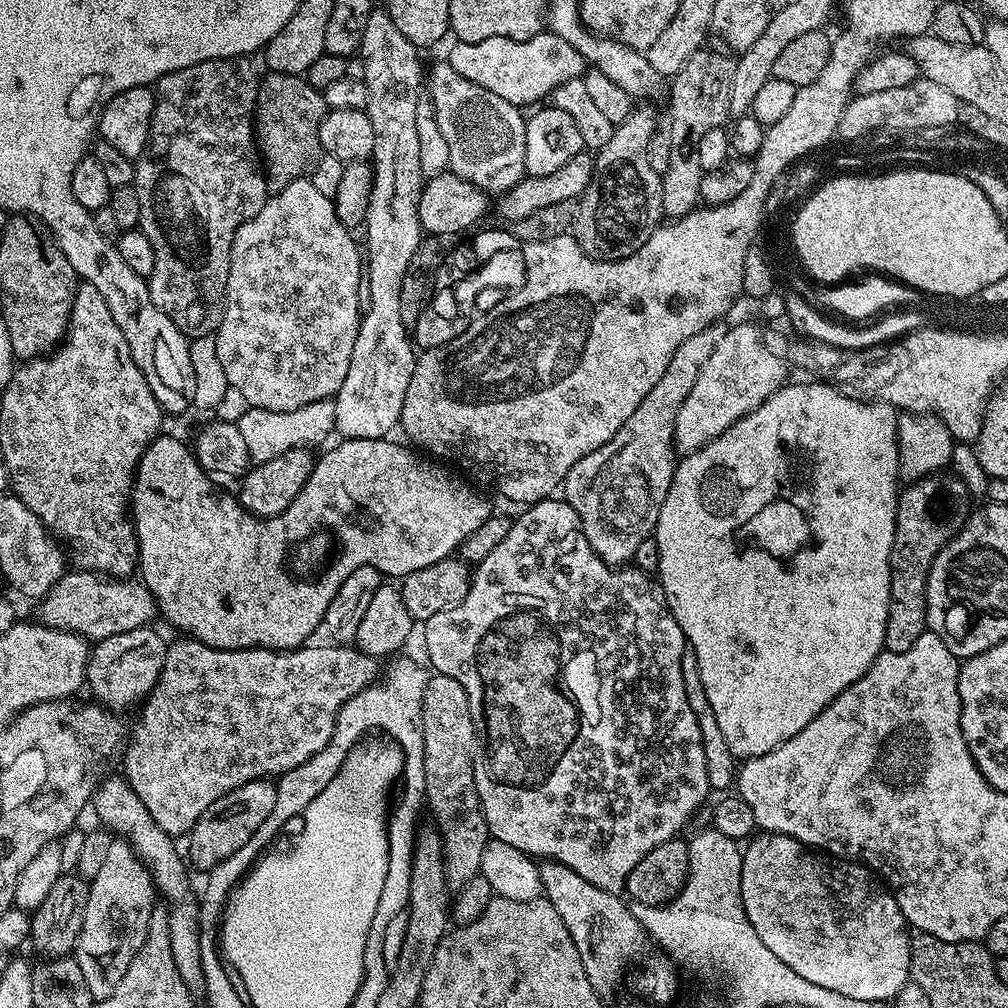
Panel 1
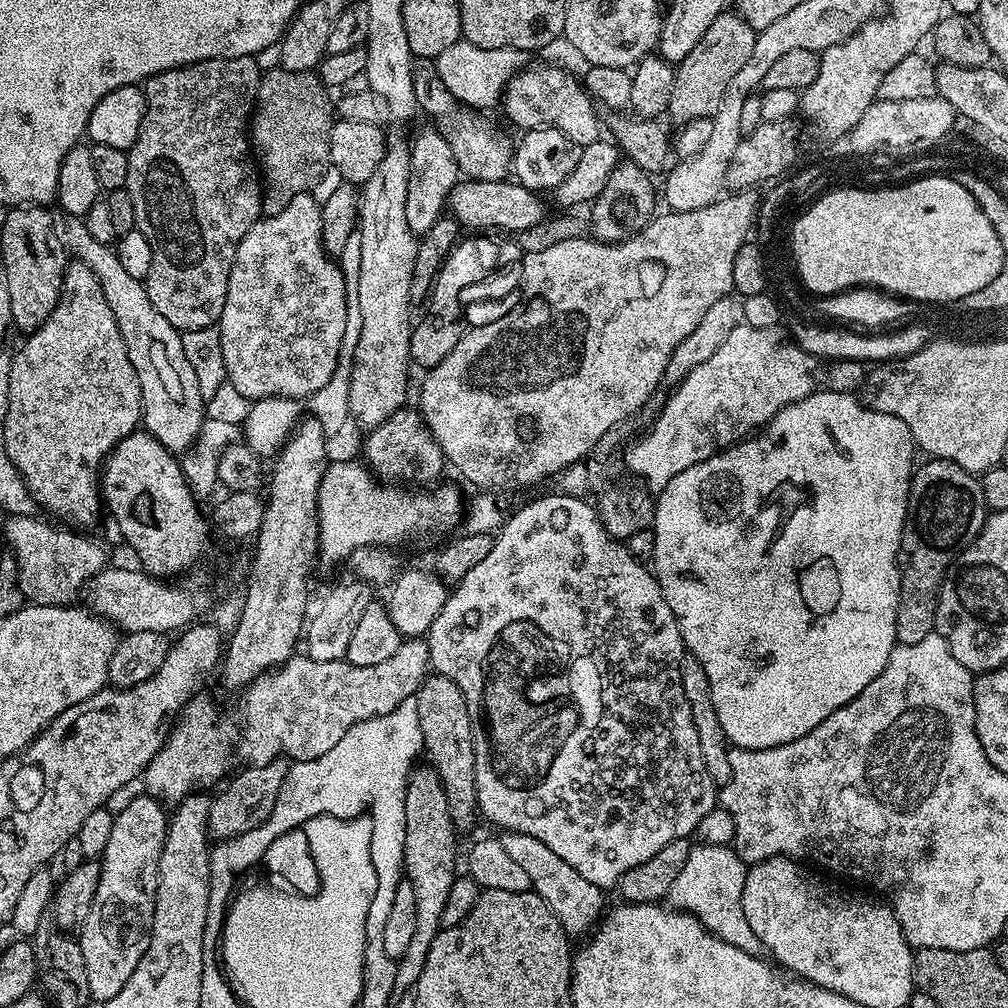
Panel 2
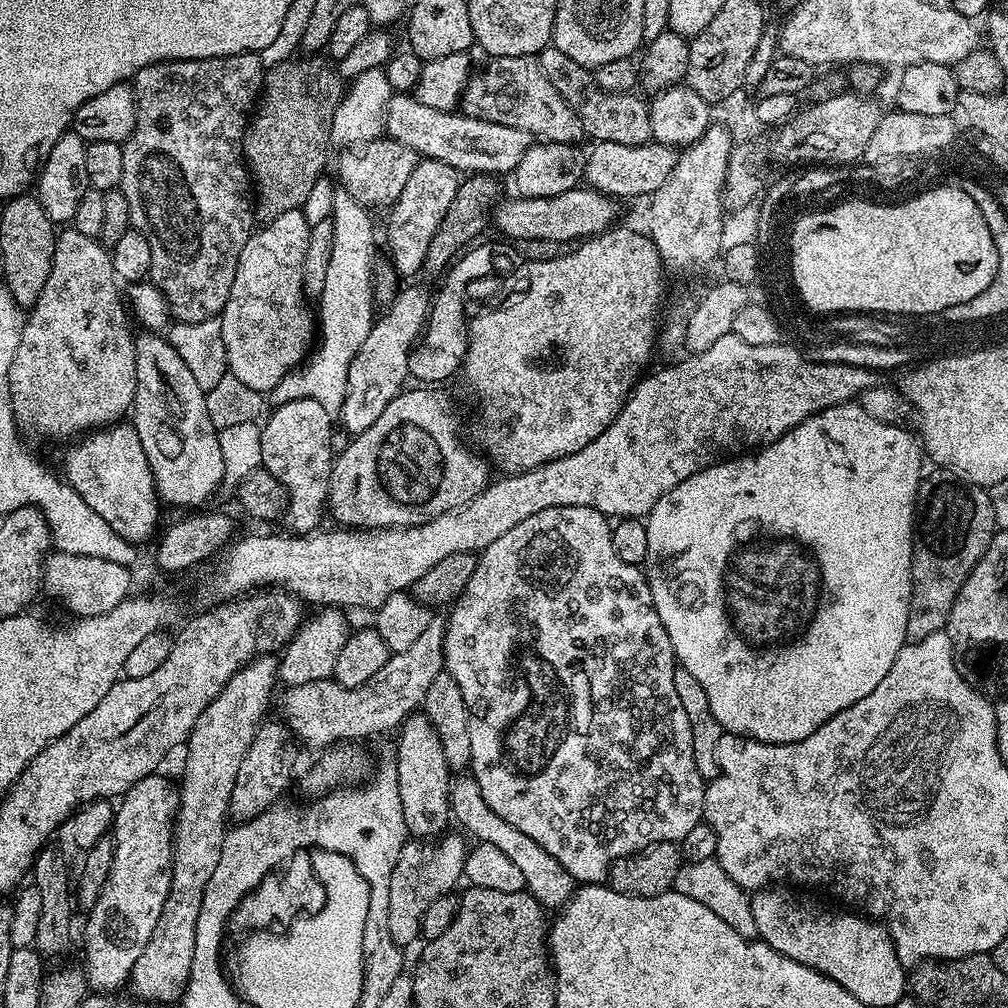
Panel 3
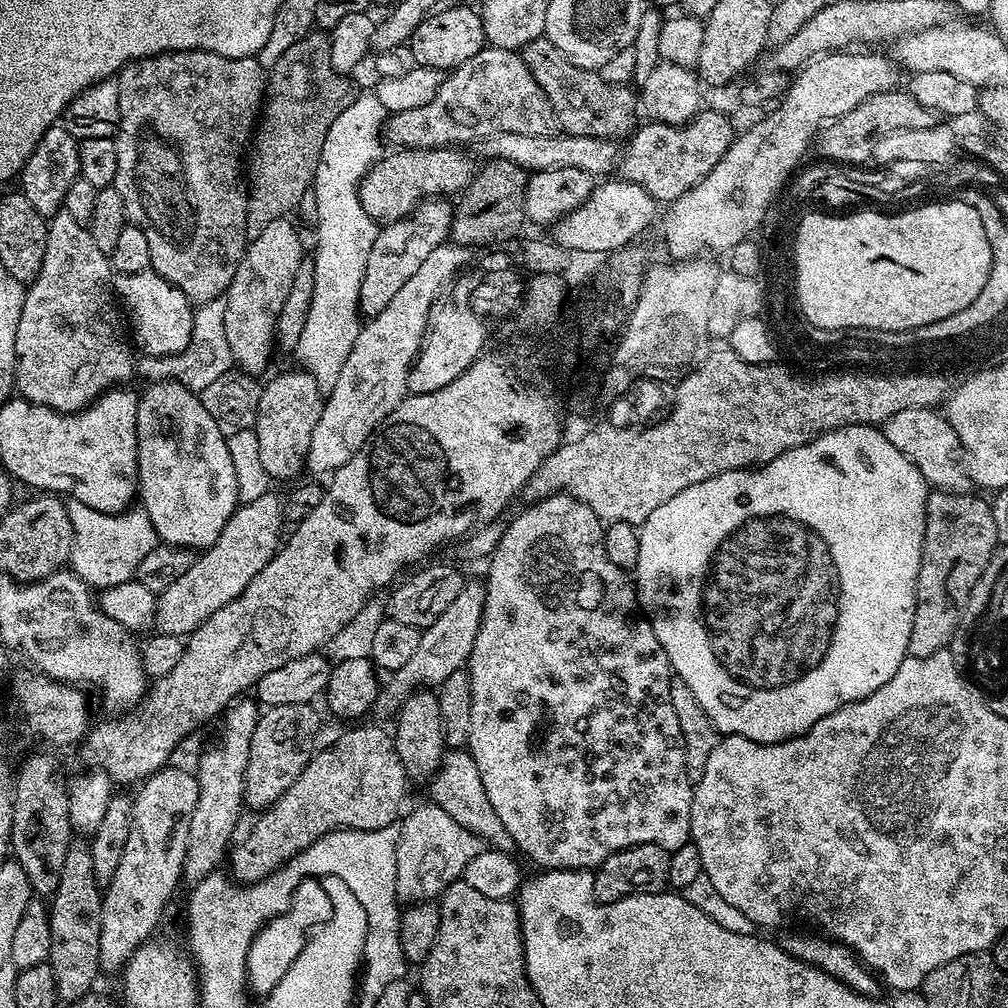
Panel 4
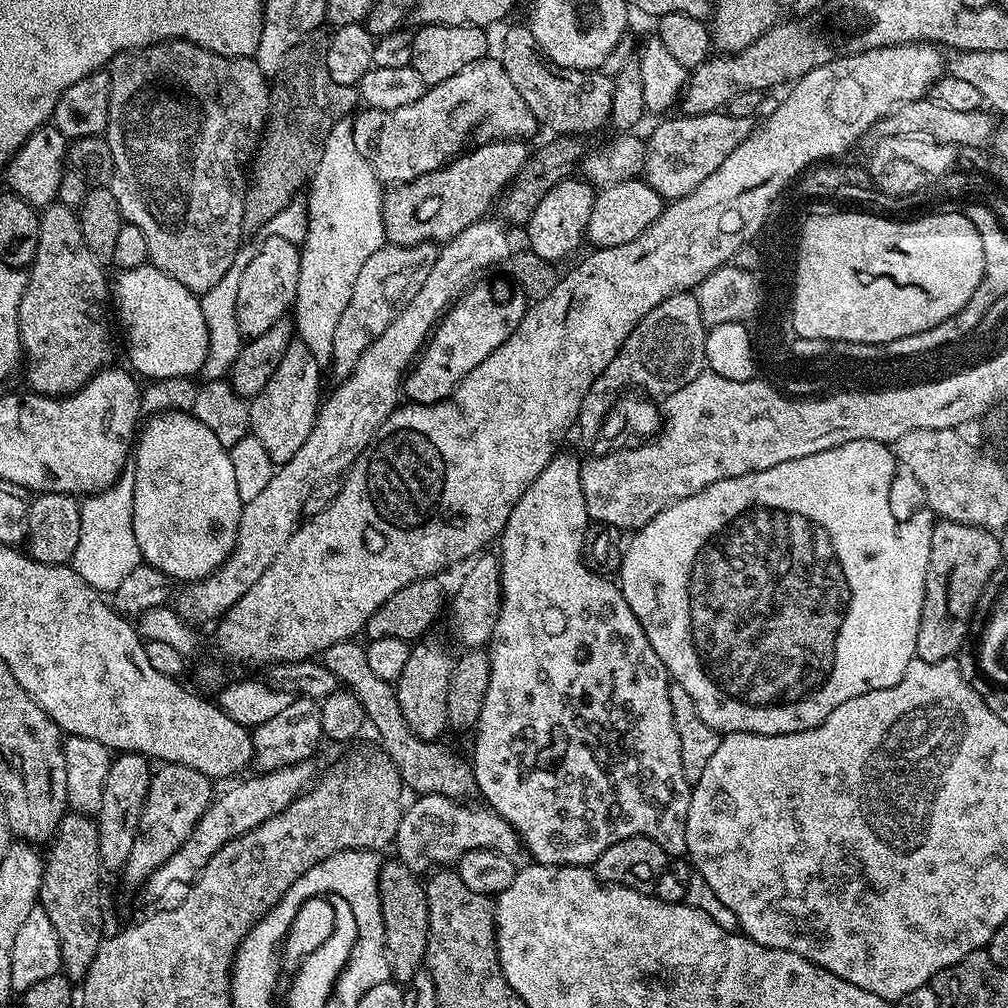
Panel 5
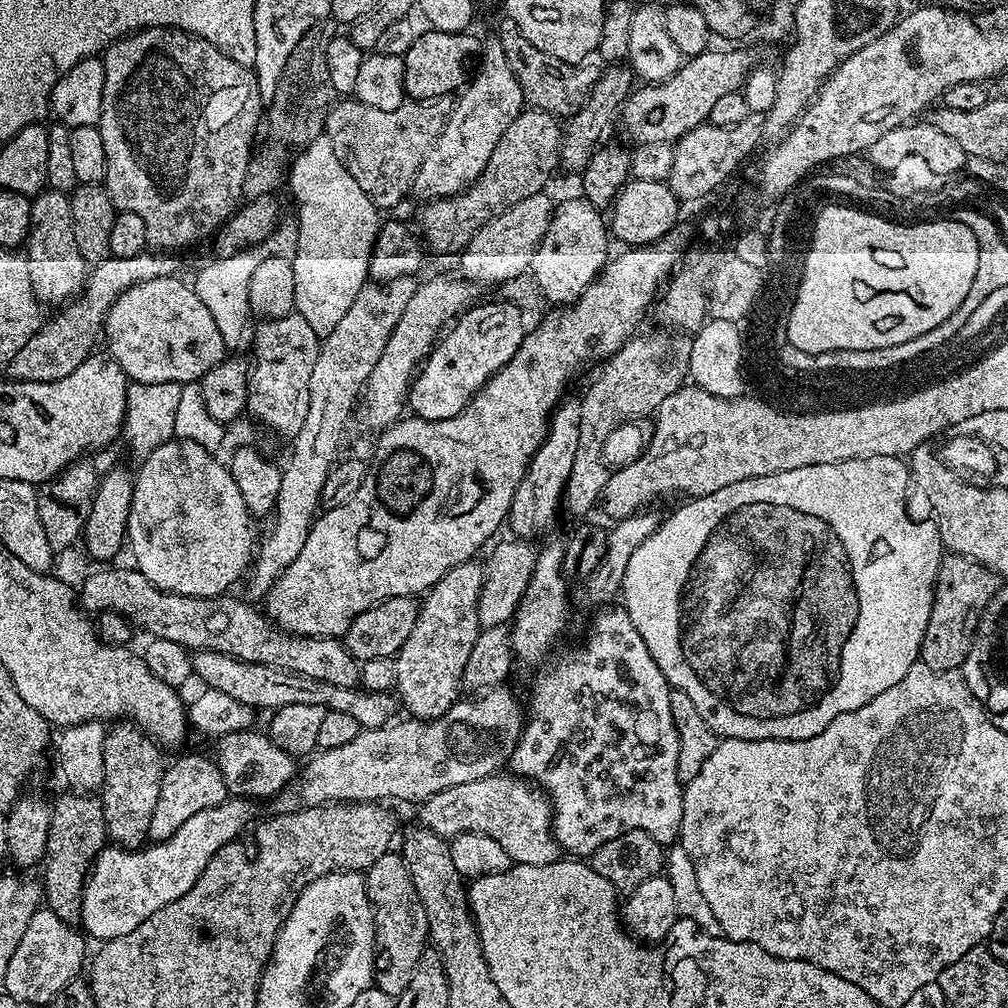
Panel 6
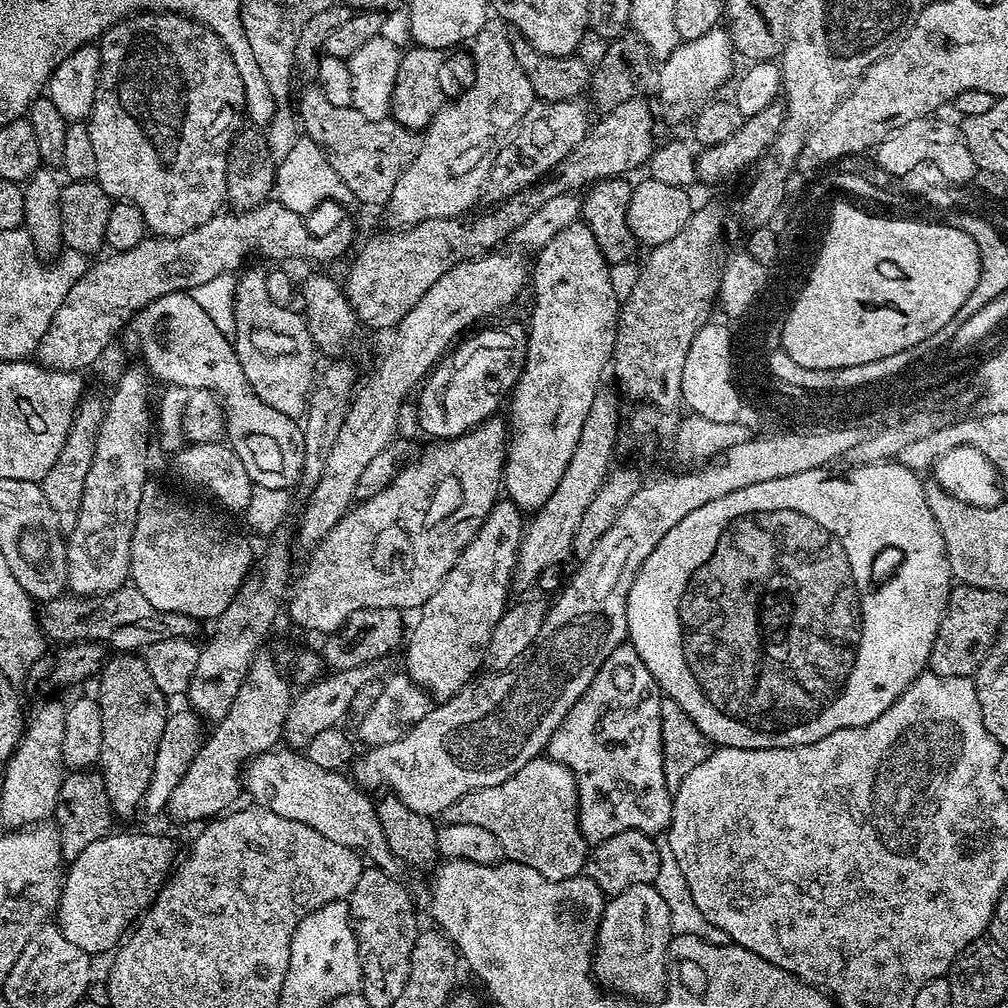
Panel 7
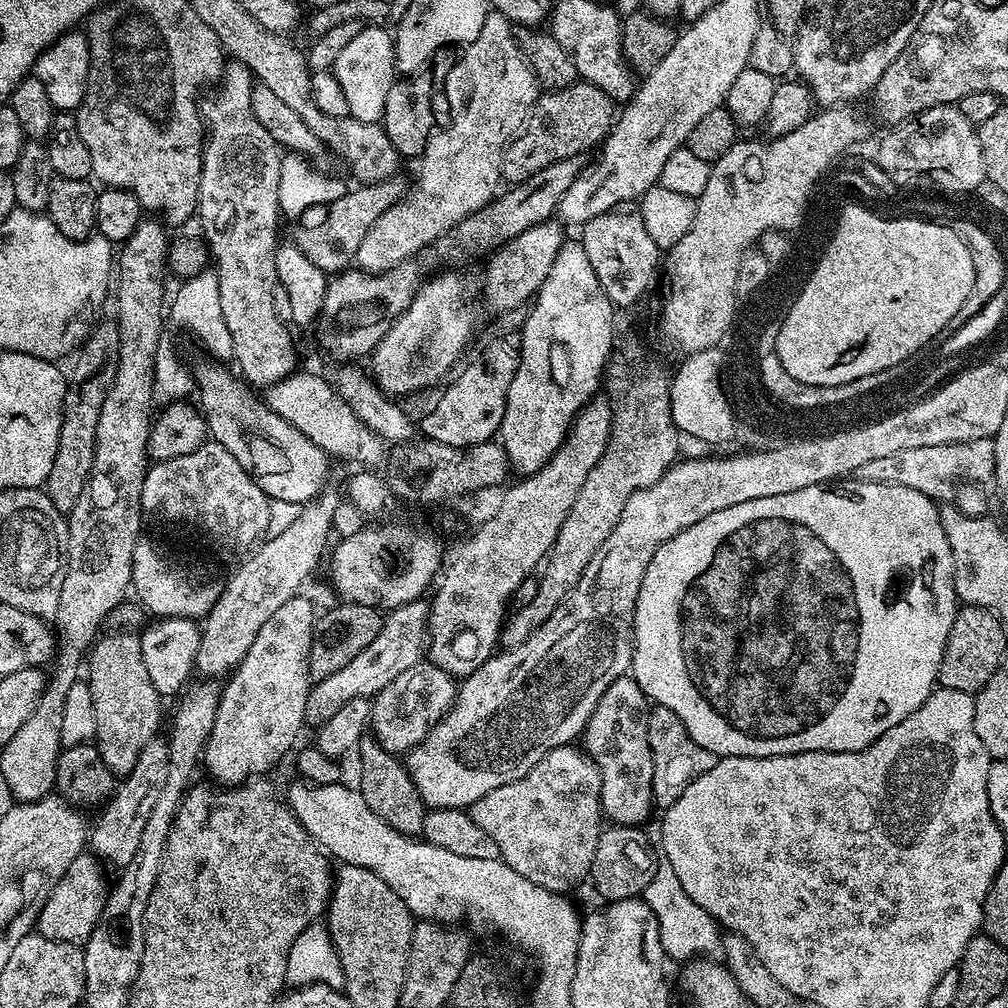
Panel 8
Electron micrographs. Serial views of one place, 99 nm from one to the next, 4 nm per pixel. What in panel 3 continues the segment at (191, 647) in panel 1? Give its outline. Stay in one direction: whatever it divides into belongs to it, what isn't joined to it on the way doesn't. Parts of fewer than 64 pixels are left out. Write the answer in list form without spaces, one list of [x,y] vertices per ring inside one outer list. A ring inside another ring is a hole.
[[[433,615],[426,630],[411,644],[410,650],[391,653],[386,666],[357,688],[344,688],[332,678],[288,688],[284,696],[283,723],[287,724],[297,741],[304,743],[305,740],[316,750],[341,742],[360,742],[363,736],[376,736],[379,732],[391,733],[399,729],[404,720],[423,705],[430,682],[445,671],[445,623],[443,615]]]

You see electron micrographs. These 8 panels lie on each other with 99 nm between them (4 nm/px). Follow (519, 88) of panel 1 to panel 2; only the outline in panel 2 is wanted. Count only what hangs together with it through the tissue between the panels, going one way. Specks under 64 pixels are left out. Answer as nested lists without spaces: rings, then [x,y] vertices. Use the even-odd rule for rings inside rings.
[[[462,38],[457,44],[450,46],[450,50],[442,50],[442,54],[436,57],[435,62],[436,76],[446,86],[446,90],[450,90],[450,94],[455,100],[468,105],[469,108],[488,110],[484,108],[492,108],[495,104],[497,107],[501,103],[504,88],[510,82],[510,78],[525,67],[526,54],[517,48],[483,48],[482,46],[474,46],[469,40]]]

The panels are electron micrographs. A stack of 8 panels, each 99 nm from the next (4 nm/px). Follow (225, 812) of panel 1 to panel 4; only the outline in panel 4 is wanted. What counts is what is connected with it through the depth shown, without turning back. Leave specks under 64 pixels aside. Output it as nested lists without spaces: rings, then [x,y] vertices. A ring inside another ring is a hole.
[[[274,704],[267,710],[261,711],[260,720],[254,730],[254,738],[250,738],[250,758],[246,762],[244,803],[249,809],[251,807],[260,808],[259,810],[271,808],[274,802],[278,802],[278,798],[282,798],[282,794],[286,794],[286,790],[290,790],[290,786],[294,786],[302,770],[306,770],[317,747],[316,731],[320,728],[320,716],[314,709],[312,704]]]

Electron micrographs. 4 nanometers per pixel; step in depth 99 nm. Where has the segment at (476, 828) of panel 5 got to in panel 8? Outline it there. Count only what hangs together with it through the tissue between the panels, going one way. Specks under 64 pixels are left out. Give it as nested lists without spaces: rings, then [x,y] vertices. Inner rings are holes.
[[[565,746],[550,750],[550,754],[546,754],[546,758],[542,758],[542,762],[538,762],[538,766],[534,766],[534,770],[530,770],[522,778],[518,778],[514,782],[506,782],[506,786],[498,786],[498,790],[490,790],[490,794],[478,798],[478,802],[474,802],[471,806],[470,815],[474,822],[478,822],[478,826],[482,826],[482,830],[486,830],[486,834],[490,834],[490,838],[494,838],[494,842],[500,851],[499,859],[503,860],[505,864],[510,865],[518,874],[522,874],[522,878],[526,878],[530,882],[534,882],[551,892],[568,894],[571,893],[571,888],[578,887],[583,880],[585,883],[589,879],[592,870],[594,850],[598,850],[598,838],[602,831],[602,813],[600,810],[601,790],[602,778],[598,774],[596,763],[588,757],[587,752],[579,747]]]

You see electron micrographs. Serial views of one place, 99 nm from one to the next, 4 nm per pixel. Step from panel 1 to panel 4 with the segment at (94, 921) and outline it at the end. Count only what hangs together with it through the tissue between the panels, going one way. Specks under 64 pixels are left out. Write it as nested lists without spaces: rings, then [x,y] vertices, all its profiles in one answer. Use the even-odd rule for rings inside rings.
[[[165,766],[158,769],[154,774],[150,774],[135,789],[136,796],[131,797],[132,801],[132,817],[130,818],[130,834],[126,837],[126,850],[122,854],[122,859],[118,865],[118,870],[114,870],[114,878],[110,878],[110,882],[103,889],[100,905],[102,906],[102,914],[100,915],[100,967],[105,973],[119,973],[127,963],[129,957],[133,955],[141,947],[148,943],[152,932],[160,924],[160,919],[164,916],[164,907],[168,904],[168,899],[172,896],[172,891],[179,885],[182,880],[184,870],[184,859],[186,858],[186,850],[188,849],[188,839],[190,838],[190,818],[194,814],[194,806],[198,804],[198,782],[195,775],[191,771],[188,772],[184,768],[172,768],[173,766]]]

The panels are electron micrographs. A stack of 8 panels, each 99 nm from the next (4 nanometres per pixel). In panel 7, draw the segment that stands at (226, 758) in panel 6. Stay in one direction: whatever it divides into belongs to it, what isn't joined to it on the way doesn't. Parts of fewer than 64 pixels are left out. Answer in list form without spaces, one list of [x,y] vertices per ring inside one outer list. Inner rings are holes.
[[[280,746],[252,757],[242,773],[242,784],[259,807],[274,810],[274,814],[282,818],[302,822],[332,842],[363,853],[375,867],[391,869],[394,857],[376,817],[373,797],[368,797],[371,795],[365,789],[349,777],[348,781],[344,775],[340,770],[322,770],[322,766],[310,762],[303,751]]]

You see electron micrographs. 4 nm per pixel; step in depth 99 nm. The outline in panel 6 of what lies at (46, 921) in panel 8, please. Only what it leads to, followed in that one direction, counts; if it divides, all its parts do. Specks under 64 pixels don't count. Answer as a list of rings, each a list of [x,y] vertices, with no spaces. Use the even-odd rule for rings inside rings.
[[[229,798],[218,806],[210,806],[210,810],[190,814],[165,840],[143,848],[104,847],[96,855],[84,884],[79,919],[79,923],[84,924],[83,931],[96,942],[122,938],[122,934],[138,930],[138,926],[142,926],[150,914],[158,914],[162,906],[170,906],[170,902],[182,898],[198,882],[210,858],[214,858],[222,846],[239,841],[244,827],[253,823],[252,804],[248,798]]]

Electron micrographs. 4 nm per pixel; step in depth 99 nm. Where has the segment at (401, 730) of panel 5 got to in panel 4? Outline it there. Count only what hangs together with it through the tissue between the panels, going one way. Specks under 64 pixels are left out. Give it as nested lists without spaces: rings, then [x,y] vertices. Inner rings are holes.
[[[464,748],[445,751],[444,759],[441,760],[439,768],[432,776],[430,787],[432,787],[431,803],[438,805],[442,810],[446,810],[446,814],[450,814],[450,818],[454,818],[454,822],[458,822],[460,826],[466,826],[468,830],[478,834],[481,840],[487,842],[493,849],[506,853],[513,851],[514,845],[510,834],[506,830],[506,826],[502,826],[502,818],[498,818],[498,810],[494,810],[494,806],[490,806],[486,786],[482,786],[482,778],[478,774],[478,762],[474,762],[471,752]]]

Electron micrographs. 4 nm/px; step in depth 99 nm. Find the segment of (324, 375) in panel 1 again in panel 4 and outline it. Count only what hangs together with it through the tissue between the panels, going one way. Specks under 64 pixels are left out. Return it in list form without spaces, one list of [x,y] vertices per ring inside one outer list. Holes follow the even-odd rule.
[[[285,218],[270,222],[262,234],[249,239],[238,270],[234,270],[234,278],[222,297],[226,302],[226,342],[230,342],[235,367],[255,378],[268,368],[268,359],[276,344],[276,323],[286,294],[290,294],[298,266],[306,259],[304,244],[290,221]]]

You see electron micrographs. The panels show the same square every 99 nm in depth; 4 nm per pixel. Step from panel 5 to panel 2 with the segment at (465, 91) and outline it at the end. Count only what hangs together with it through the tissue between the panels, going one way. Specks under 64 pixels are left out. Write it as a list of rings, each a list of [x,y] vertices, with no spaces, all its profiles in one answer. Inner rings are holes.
[[[540,64],[537,68],[525,66],[510,78],[510,82],[504,88],[502,97],[502,109],[508,115],[512,124],[517,124],[520,130],[529,128],[556,128],[566,138],[570,138],[578,145],[586,145],[602,136],[602,116],[598,111],[583,83],[576,80],[568,72],[560,68],[551,68],[548,64]]]

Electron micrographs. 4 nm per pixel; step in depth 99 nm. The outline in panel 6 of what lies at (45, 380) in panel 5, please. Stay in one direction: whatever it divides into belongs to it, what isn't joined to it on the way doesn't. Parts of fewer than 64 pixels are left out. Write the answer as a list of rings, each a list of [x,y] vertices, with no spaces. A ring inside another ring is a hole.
[[[45,190],[31,197],[32,228],[26,241],[28,277],[36,299],[41,305],[63,306],[79,296],[88,281],[90,265],[82,258],[78,242],[74,242],[74,226],[70,218],[70,196],[67,192]]]

